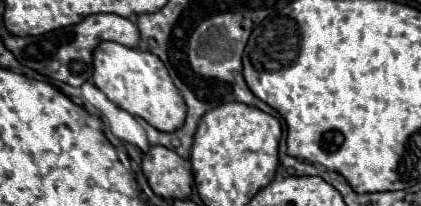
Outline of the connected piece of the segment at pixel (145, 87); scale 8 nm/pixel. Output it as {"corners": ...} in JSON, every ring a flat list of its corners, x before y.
{"corners":[[101,41,93,51,93,83,121,109,135,117,143,117,159,131,175,131,185,121,185,101,175,89,167,67,149,51,131,49,121,43]]}

